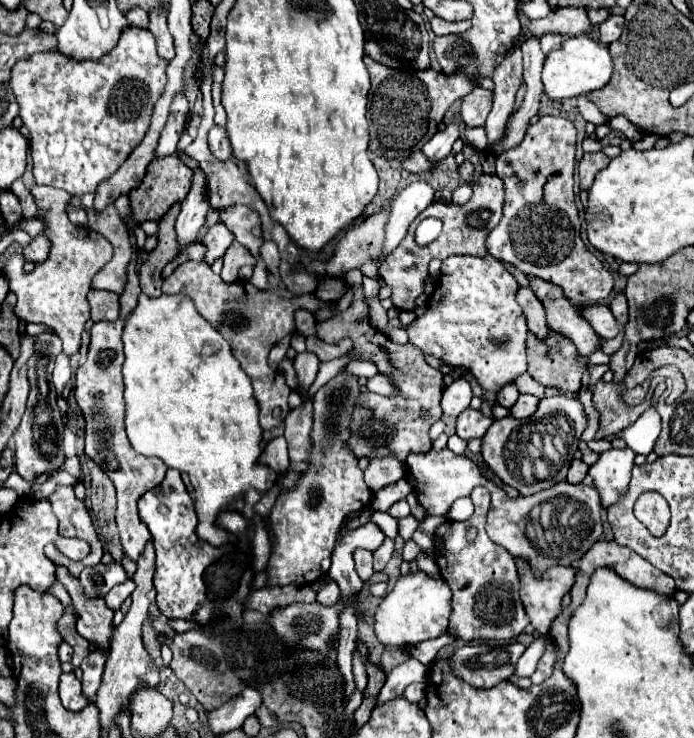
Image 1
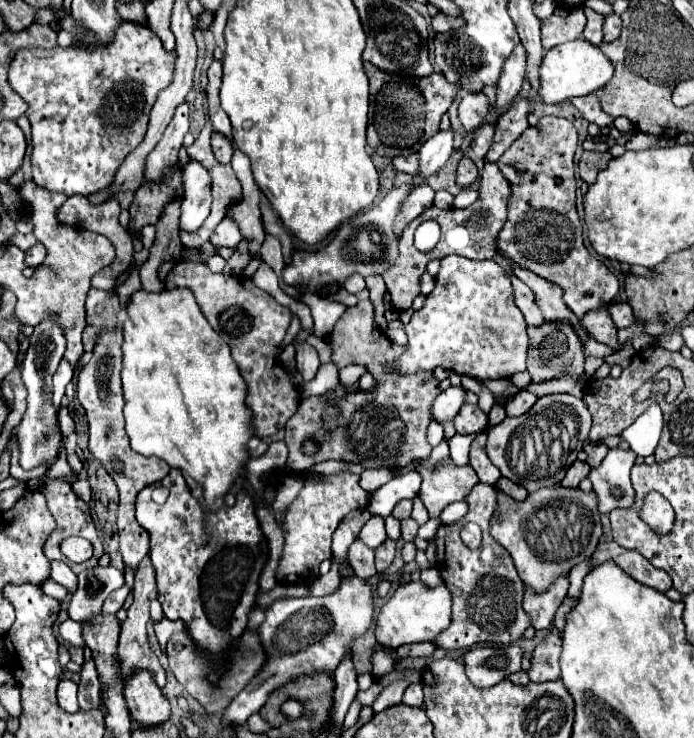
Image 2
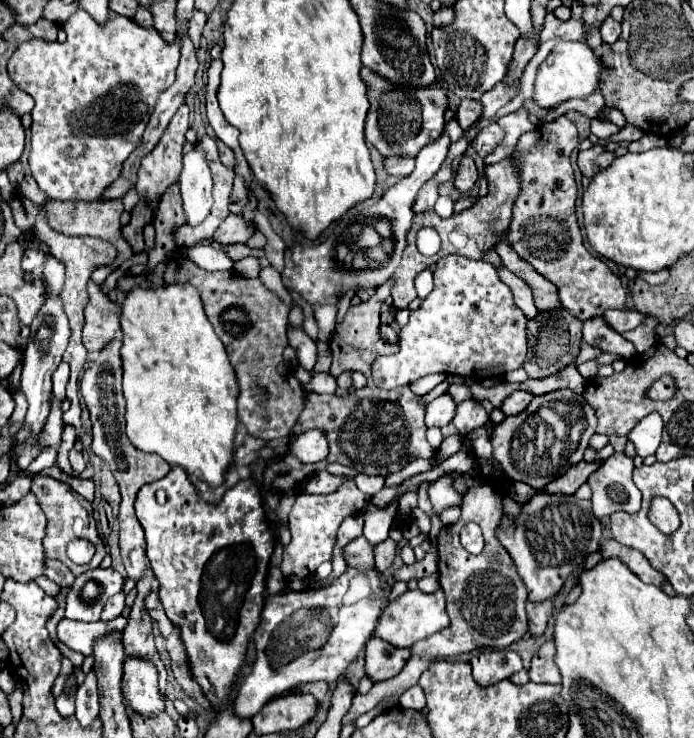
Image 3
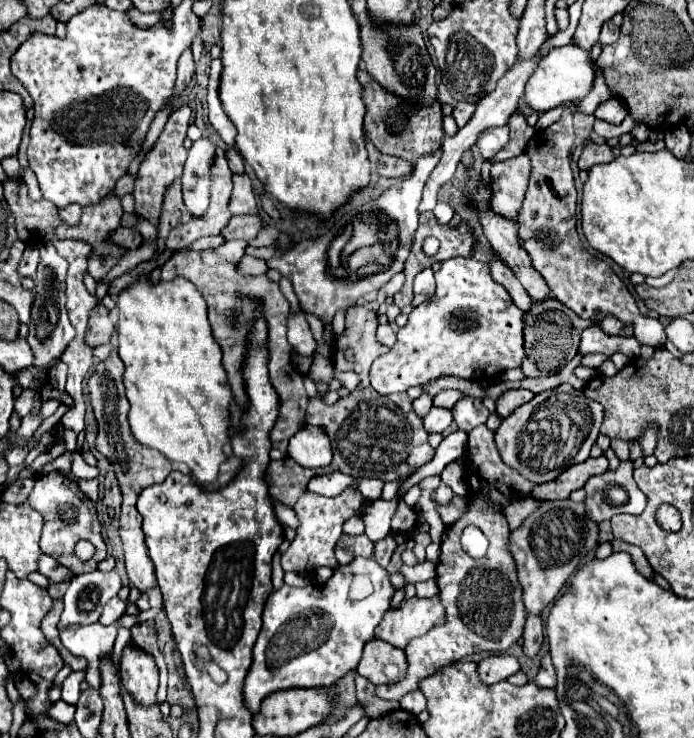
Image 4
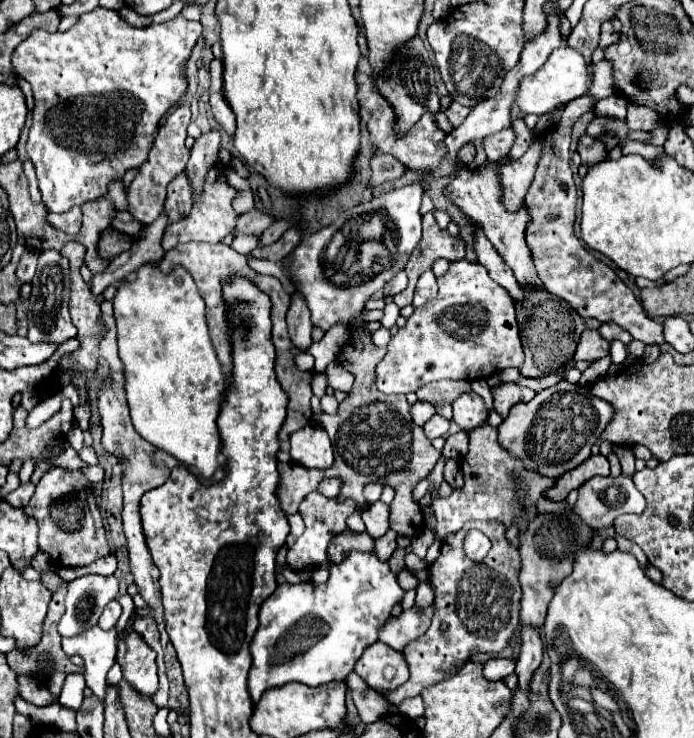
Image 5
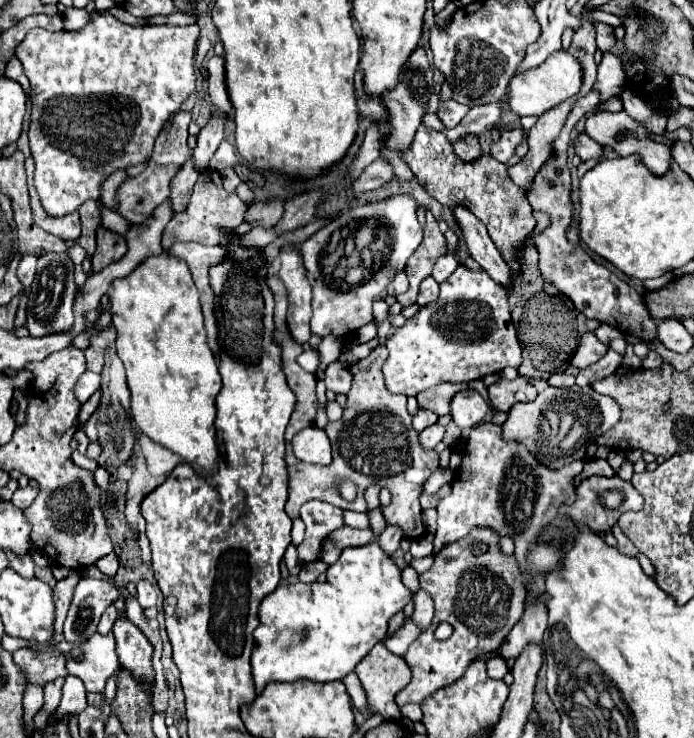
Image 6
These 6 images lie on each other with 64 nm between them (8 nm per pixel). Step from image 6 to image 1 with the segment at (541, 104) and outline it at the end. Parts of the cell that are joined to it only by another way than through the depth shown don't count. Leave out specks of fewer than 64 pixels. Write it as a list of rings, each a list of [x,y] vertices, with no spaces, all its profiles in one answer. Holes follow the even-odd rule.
[[[580,34],[564,40],[556,50],[552,50],[546,56],[542,70],[544,94],[550,100],[564,100],[564,98],[590,94],[598,88],[604,88],[610,76],[612,76],[612,58],[608,54],[608,48],[600,42],[594,42],[590,36]]]

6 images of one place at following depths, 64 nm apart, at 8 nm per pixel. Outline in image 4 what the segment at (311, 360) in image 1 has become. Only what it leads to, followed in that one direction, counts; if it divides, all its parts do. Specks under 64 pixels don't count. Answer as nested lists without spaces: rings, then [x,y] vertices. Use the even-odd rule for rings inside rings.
[[[296,312],[288,316],[288,342],[294,346],[294,352],[312,356],[316,350],[316,342],[312,338],[306,312]]]

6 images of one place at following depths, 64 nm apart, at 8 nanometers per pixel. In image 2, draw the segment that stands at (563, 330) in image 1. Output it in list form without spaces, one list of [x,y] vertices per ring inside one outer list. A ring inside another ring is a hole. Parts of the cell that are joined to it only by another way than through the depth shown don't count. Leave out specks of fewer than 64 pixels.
[[[510,260],[510,268],[512,272],[526,284],[532,288],[532,292],[536,294],[536,304],[538,308],[544,312],[544,318],[548,322],[556,322],[556,320],[570,320],[574,324],[574,328],[578,330],[580,338],[584,340],[586,338],[586,332],[580,328],[578,324],[578,318],[574,314],[570,314],[568,306],[562,302],[562,288],[552,284],[550,280],[544,280],[540,278],[538,274],[522,268],[520,264],[516,264],[514,260]]]

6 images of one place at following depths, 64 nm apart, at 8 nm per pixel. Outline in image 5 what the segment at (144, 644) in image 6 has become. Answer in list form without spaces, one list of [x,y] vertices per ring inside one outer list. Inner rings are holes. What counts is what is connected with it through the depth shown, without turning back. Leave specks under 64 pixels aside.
[[[132,626],[118,630],[118,664],[122,666],[124,680],[146,696],[158,690],[154,658],[156,652],[140,640],[140,634]]]

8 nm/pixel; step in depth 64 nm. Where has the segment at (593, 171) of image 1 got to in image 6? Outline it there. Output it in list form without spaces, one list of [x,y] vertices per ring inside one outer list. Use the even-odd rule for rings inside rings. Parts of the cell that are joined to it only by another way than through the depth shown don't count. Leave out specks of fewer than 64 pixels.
[[[586,132],[578,134],[578,138],[574,140],[574,152],[582,158],[582,160],[590,160],[590,158],[600,158],[602,156],[602,146],[598,142],[594,142]]]

